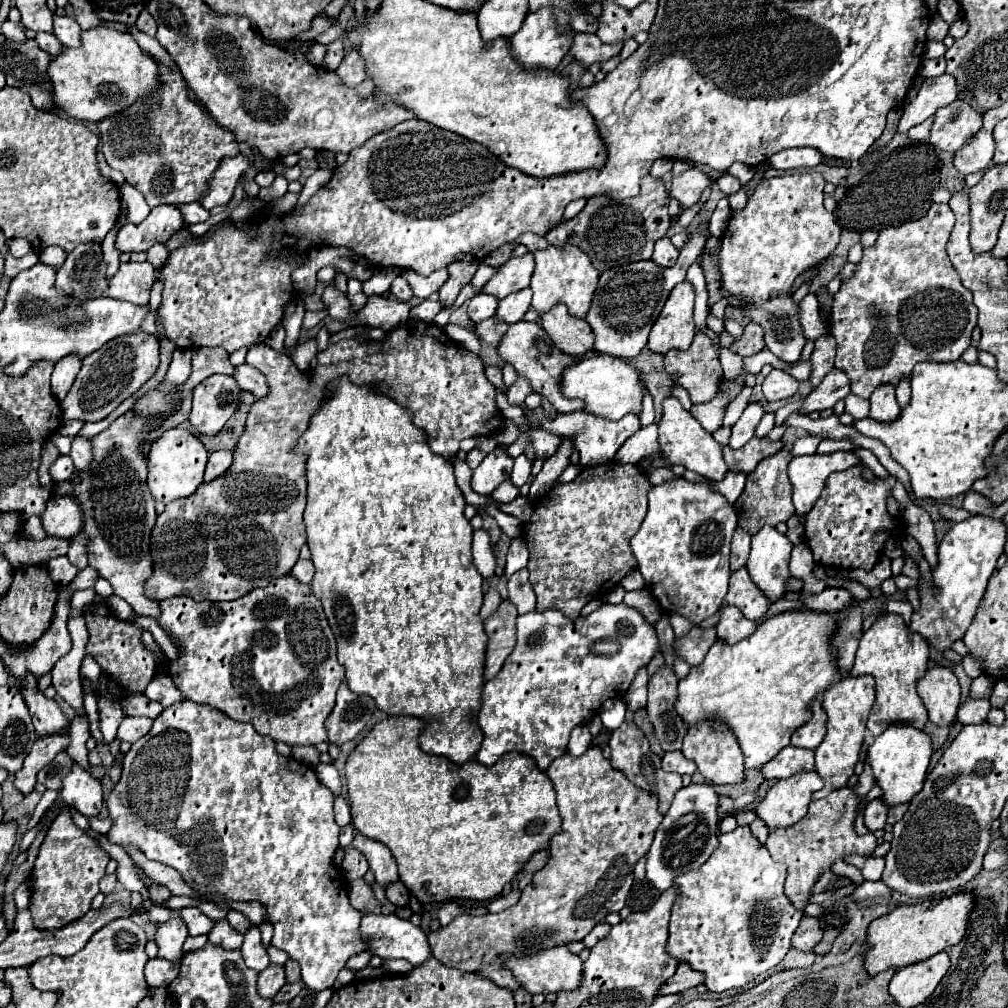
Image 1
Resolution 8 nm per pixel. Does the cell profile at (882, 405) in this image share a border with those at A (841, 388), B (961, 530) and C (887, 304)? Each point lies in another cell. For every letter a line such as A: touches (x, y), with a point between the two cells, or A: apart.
A: apart
B: apart
C: touches (880, 385)

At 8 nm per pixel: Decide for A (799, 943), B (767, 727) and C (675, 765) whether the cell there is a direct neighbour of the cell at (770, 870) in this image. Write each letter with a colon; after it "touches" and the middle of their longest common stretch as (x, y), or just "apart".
A: touches (795, 930)
B: apart
C: apart

